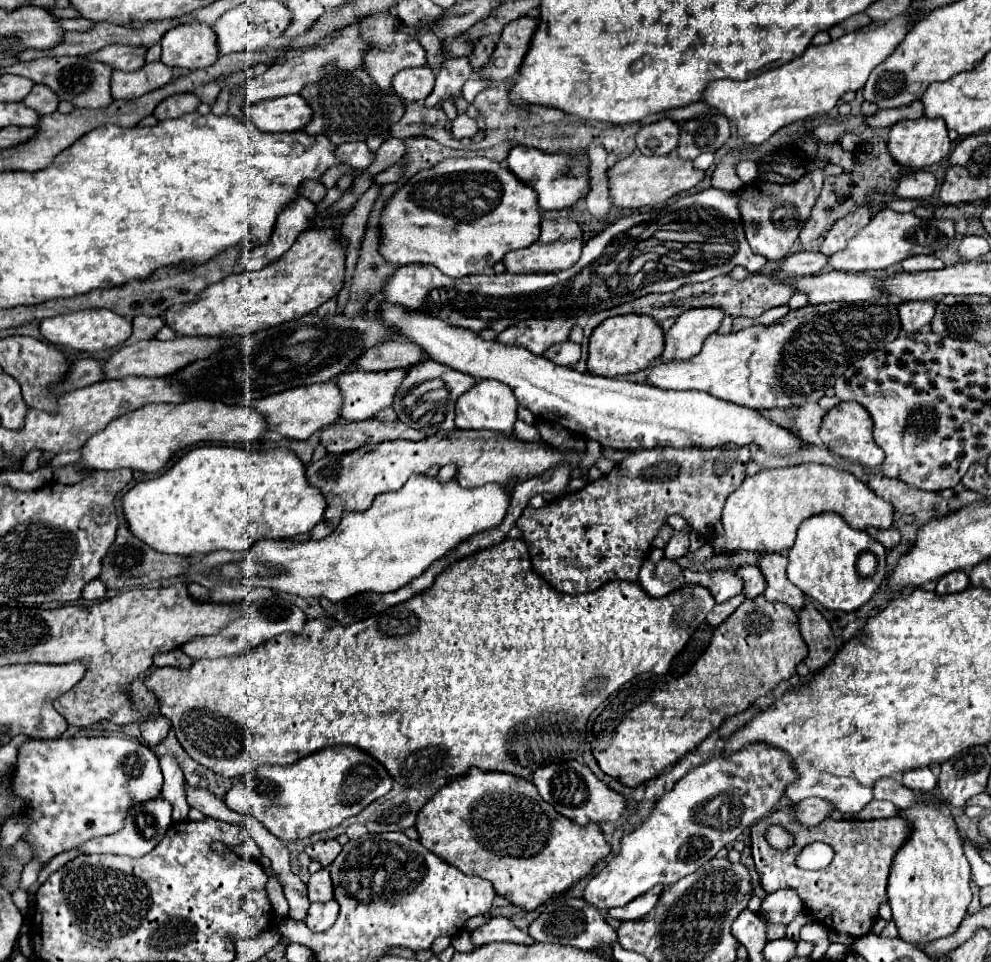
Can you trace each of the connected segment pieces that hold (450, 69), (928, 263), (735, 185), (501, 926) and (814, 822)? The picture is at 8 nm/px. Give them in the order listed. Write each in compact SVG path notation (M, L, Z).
M468 58L444 60L440 74L436 74L436 86L430 92L430 96L424 100L424 106L432 108L432 106L442 104L448 98L460 96L460 90L470 76L472 76L472 68L468 64Z
M912 256L902 262L902 268L906 272L922 272L922 270L936 270L944 268L944 262L936 256Z
M732 152L728 156L722 158L722 162L716 166L716 172L712 176L712 186L714 188L722 188L722 190L738 190L742 186L740 178L736 176L736 162L740 160L738 152Z
M490 918L486 924L472 932L474 946L484 946L490 942L514 942L514 944L534 944L530 934L522 932L508 918Z
M808 798L794 806L796 822L800 822L800 826L808 826L808 828L818 826L832 810L834 810L832 804L822 798Z

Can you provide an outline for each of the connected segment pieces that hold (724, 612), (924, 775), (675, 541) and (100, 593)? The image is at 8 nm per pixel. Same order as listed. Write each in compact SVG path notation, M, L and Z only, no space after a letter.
M738 594L736 598L730 598L728 602L722 602L722 604L716 604L714 606L714 610L708 614L708 622L712 624L712 626L720 626L742 602L744 602L746 598L744 598L744 594Z
M916 768L916 770L902 774L902 784L916 794L932 792L936 782L938 782L938 778L934 776L934 772L930 768Z
M684 528L684 530L676 530L676 532L674 532L674 536L670 538L668 546L664 548L666 558L676 560L676 558L688 554L688 534L690 534L688 528Z
M92 580L90 584L84 586L82 598L86 598L86 600L100 600L100 598L104 598L104 594L106 594L106 586L104 586L104 582L100 582L100 580Z

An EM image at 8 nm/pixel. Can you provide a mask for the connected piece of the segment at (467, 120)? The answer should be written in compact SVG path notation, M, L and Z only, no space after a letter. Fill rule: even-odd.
M458 114L458 118L452 122L452 136L456 140L472 138L476 132L478 132L478 124L468 114Z

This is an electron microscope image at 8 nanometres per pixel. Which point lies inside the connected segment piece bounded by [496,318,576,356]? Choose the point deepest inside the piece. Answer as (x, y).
(536, 335)

